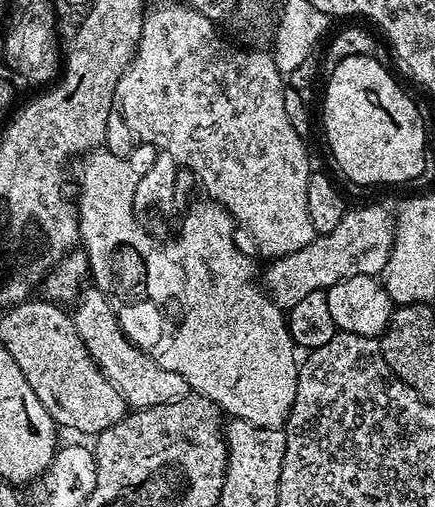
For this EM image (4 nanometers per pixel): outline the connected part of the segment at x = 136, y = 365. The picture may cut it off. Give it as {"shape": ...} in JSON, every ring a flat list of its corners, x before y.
{"shape":[[96,288,87,290,76,299,73,307,77,307,71,310,73,328,105,379,124,396,126,403,142,410,155,404,174,402,190,393,189,385,183,380,183,376,179,376,179,372,167,372,167,368,155,364,153,358,138,348,128,334,124,334,113,307,106,302,105,296]]}

